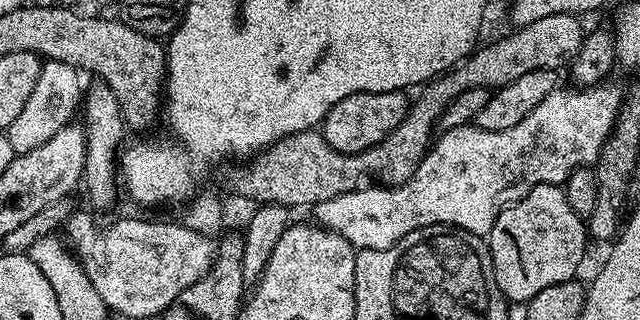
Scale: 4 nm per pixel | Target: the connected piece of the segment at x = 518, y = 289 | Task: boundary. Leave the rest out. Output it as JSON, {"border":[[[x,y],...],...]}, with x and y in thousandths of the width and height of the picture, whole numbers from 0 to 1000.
{"border":[[[844,575],[825,600],[806,638],[788,650],[767,713],[763,734],[763,766],[775,888],[781,900],[784,928],[797,944],[827,944],[838,913],[850,913],[850,900],[863,900],[863,888],[881,888],[898,866],[903,828],[916,794],[919,759],[917,697],[902,669],[894,663],[888,641],[888,613],[878,581]]]}

